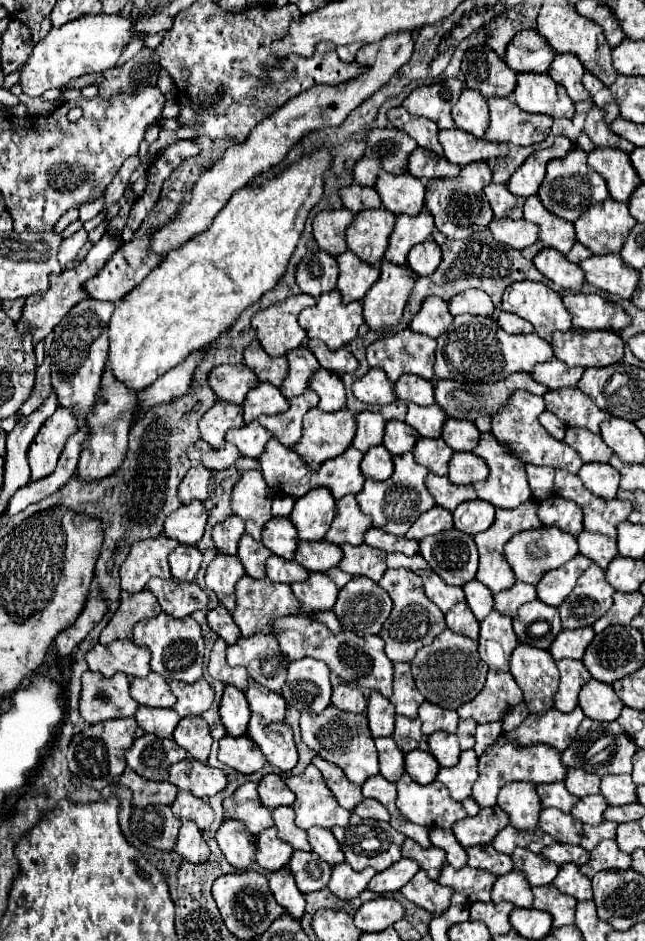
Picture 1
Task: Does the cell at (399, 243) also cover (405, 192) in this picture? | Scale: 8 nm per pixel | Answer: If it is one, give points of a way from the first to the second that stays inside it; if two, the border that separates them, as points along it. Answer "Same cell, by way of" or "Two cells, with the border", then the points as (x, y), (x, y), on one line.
Two cells, with the border (397, 216), (401, 214), (406, 214), (410, 217), (416, 217), (416, 215), (418, 215), (418, 213), (420, 213), (420, 211), (423, 208), (425, 208)

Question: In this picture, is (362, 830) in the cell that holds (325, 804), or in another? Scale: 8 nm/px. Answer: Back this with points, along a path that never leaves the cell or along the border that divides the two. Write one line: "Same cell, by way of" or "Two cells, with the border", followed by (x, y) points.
Two cells, with the border (330, 830), (332, 829), (332, 827), (335, 826), (345, 827), (346, 825), (348, 825), (349, 818), (351, 817), (351, 812)

